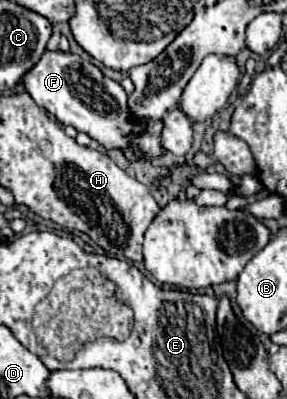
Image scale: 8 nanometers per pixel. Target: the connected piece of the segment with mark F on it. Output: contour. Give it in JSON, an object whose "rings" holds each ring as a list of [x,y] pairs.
{"rings":[[[46,51],[32,71],[26,73],[24,87],[30,97],[44,107],[50,115],[56,117],[62,125],[72,125],[74,129],[88,133],[106,149],[128,149],[134,147],[136,155],[142,159],[156,159],[166,153],[162,147],[162,121],[150,119],[132,119],[128,107],[128,93],[120,83],[104,77],[98,67],[82,59],[80,55]]]}

